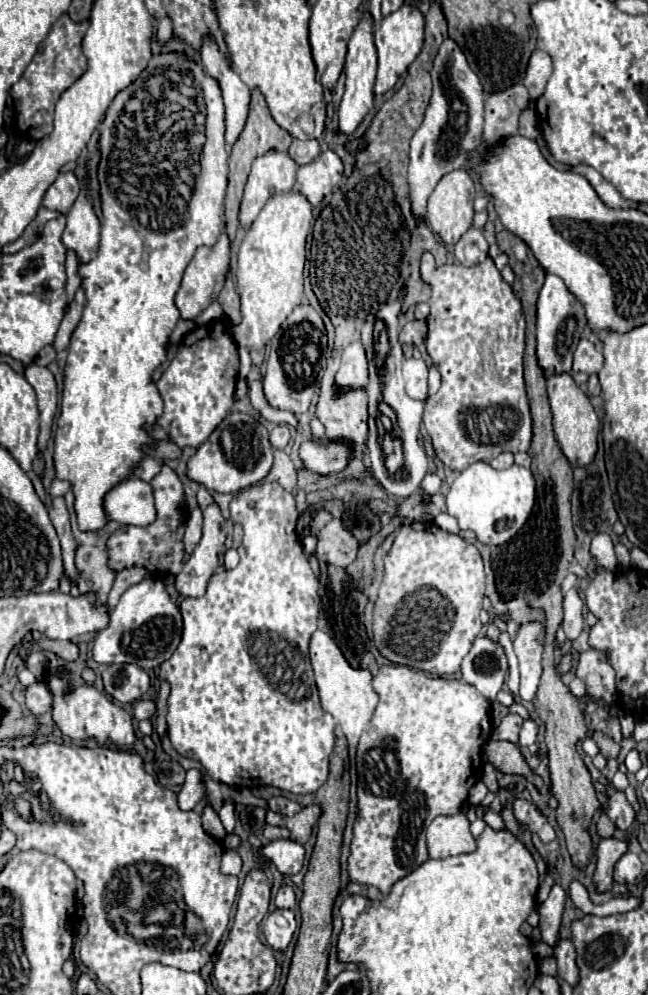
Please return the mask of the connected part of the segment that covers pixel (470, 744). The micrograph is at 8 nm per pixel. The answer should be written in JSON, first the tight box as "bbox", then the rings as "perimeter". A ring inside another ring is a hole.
{"bbox":[348,666,490,894],"perimeter":[[[382,666],[378,670],[378,674],[374,676],[374,690],[378,694],[378,706],[376,712],[370,720],[370,732],[366,738],[360,738],[358,742],[358,752],[356,752],[356,768],[358,768],[358,818],[354,822],[354,838],[350,844],[350,858],[348,858],[348,874],[352,880],[360,882],[360,884],[368,884],[378,888],[382,894],[390,892],[390,888],[394,886],[396,880],[400,880],[402,876],[410,874],[416,866],[420,866],[426,858],[428,858],[428,850],[426,850],[426,824],[430,824],[430,820],[434,820],[436,816],[454,816],[460,812],[462,804],[468,798],[468,790],[472,784],[476,784],[482,778],[482,756],[480,756],[480,748],[484,744],[486,738],[490,738],[490,704],[486,704],[486,698],[470,684],[460,682],[460,680],[448,680],[448,678],[434,678],[426,672],[420,670],[412,670],[406,666]]]}

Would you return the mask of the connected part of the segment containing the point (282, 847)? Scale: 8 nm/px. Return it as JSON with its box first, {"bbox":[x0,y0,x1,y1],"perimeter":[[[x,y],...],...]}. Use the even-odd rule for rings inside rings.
{"bbox":[262,840,304,876],"perimeter":[[[274,840],[262,848],[262,854],[286,876],[300,872],[304,864],[304,848],[294,840]]]}

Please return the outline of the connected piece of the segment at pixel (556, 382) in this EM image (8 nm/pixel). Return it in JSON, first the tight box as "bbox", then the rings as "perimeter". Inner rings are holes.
{"bbox":[548,374,600,466],"perimeter":[[[566,374],[566,376],[548,378],[548,398],[552,408],[552,418],[554,418],[554,434],[562,454],[568,458],[570,466],[588,466],[596,456],[598,428],[600,428],[600,420],[588,396],[576,386],[572,376]]]}

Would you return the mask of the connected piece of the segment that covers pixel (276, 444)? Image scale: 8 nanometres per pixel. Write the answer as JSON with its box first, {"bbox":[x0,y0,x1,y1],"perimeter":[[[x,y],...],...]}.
{"bbox":[270,426,290,448],"perimeter":[[[276,426],[272,432],[270,432],[270,444],[272,448],[284,448],[290,440],[290,430],[286,426]]]}

